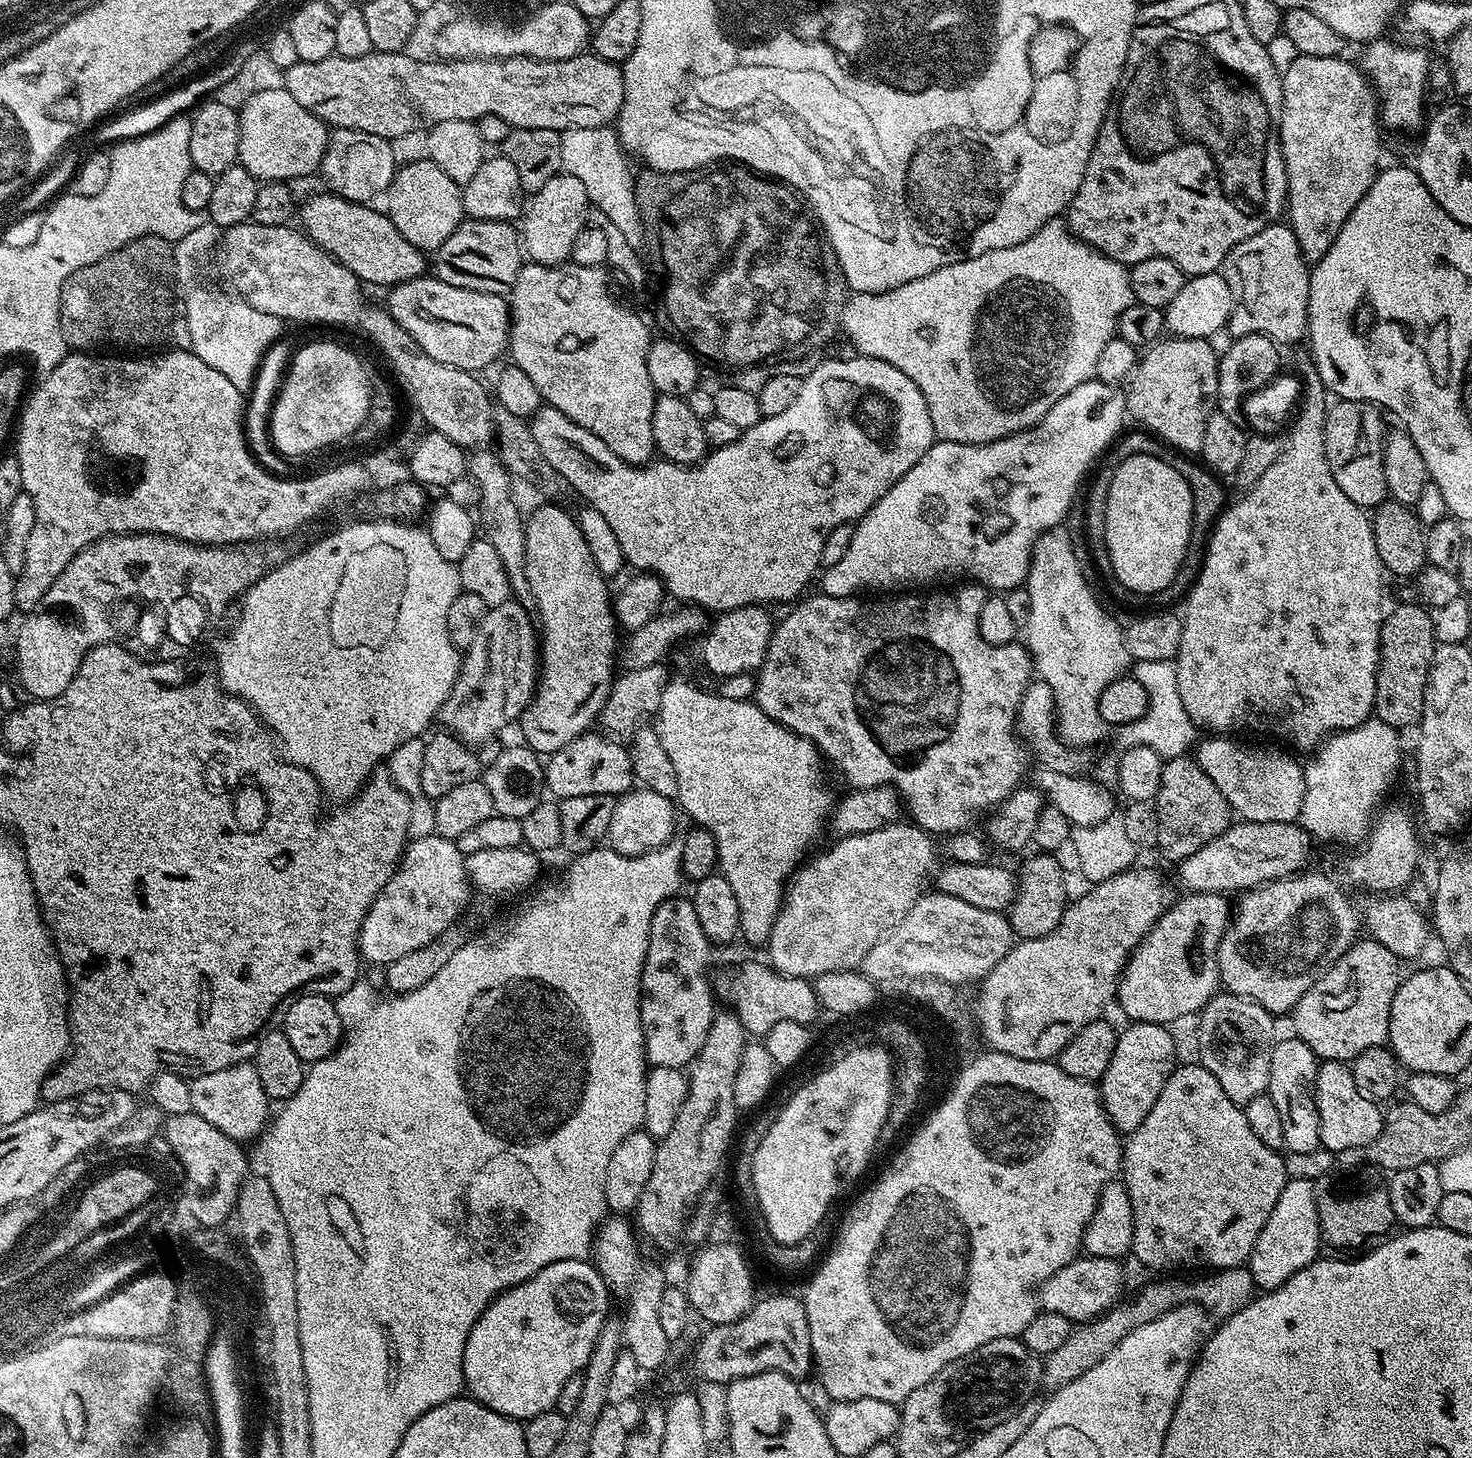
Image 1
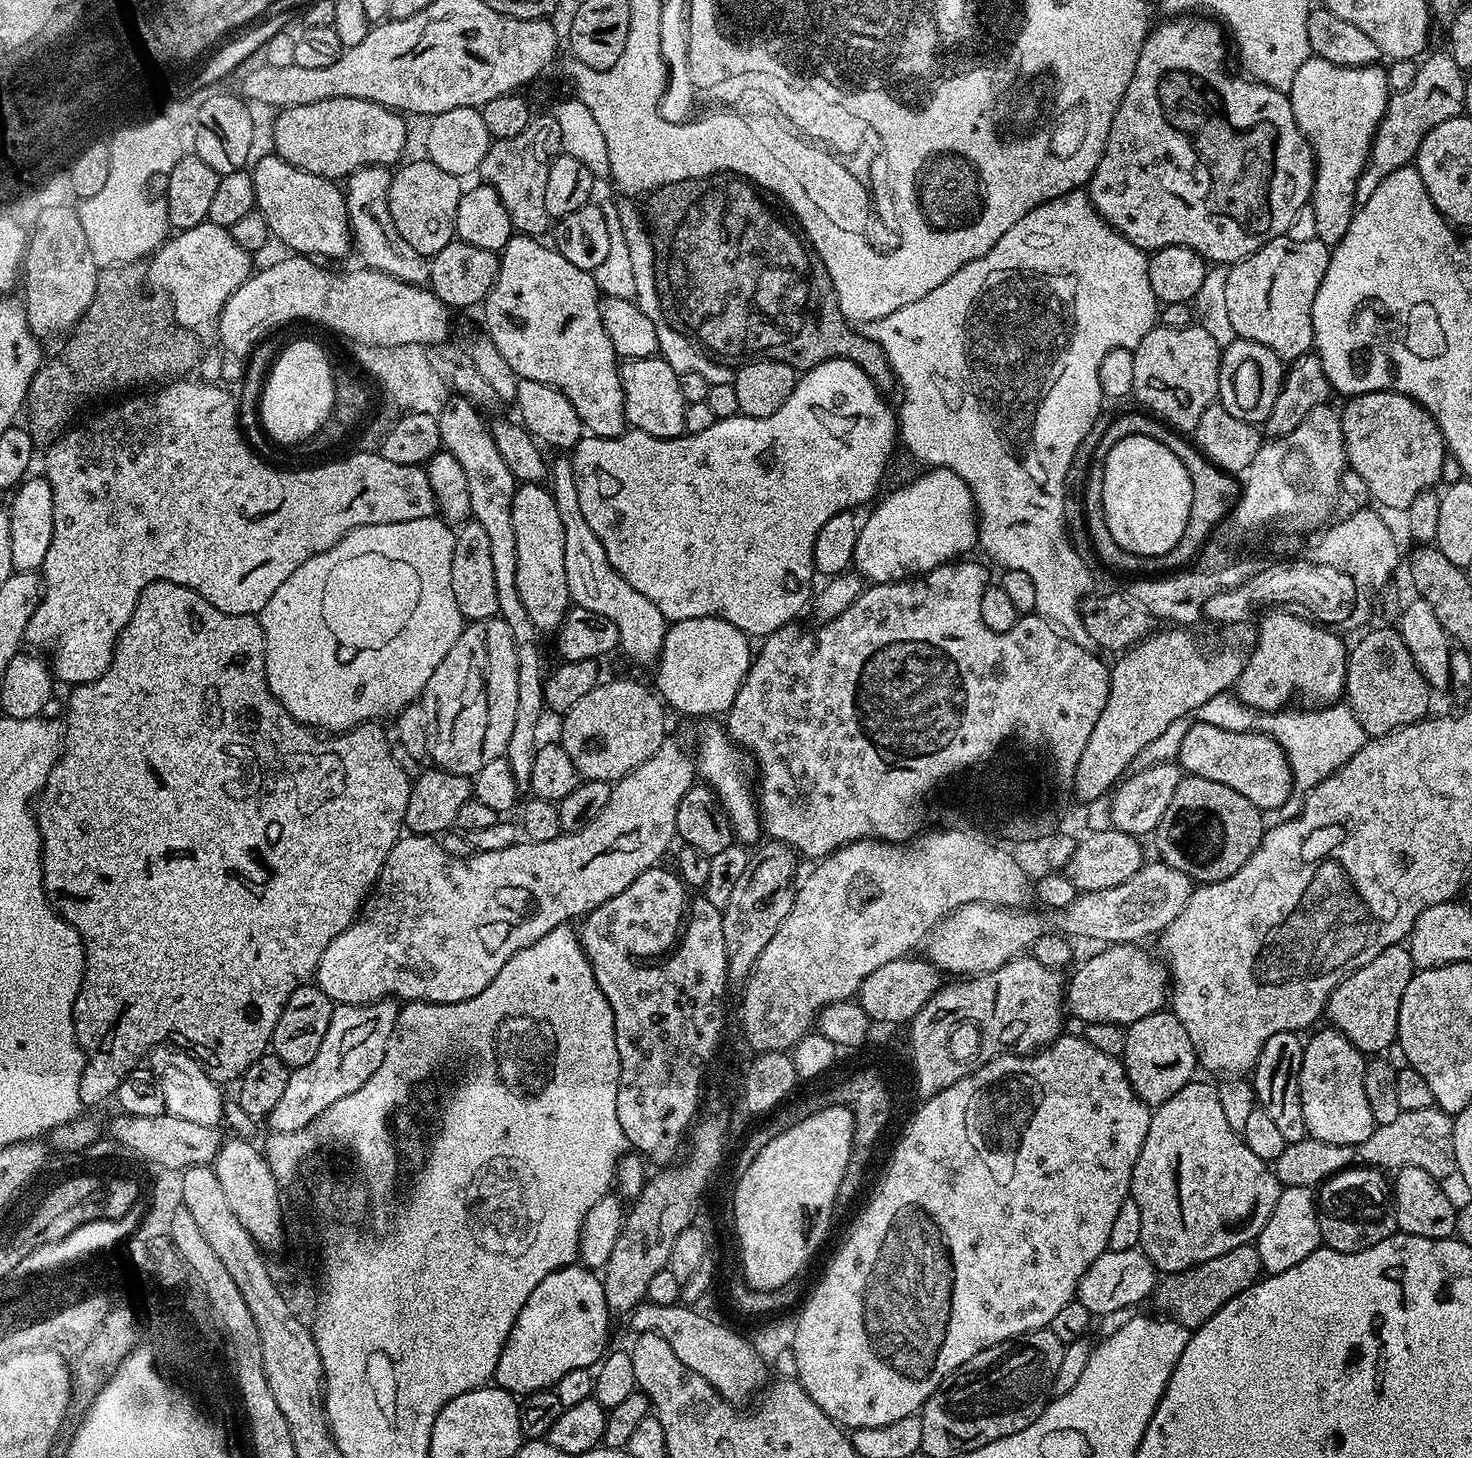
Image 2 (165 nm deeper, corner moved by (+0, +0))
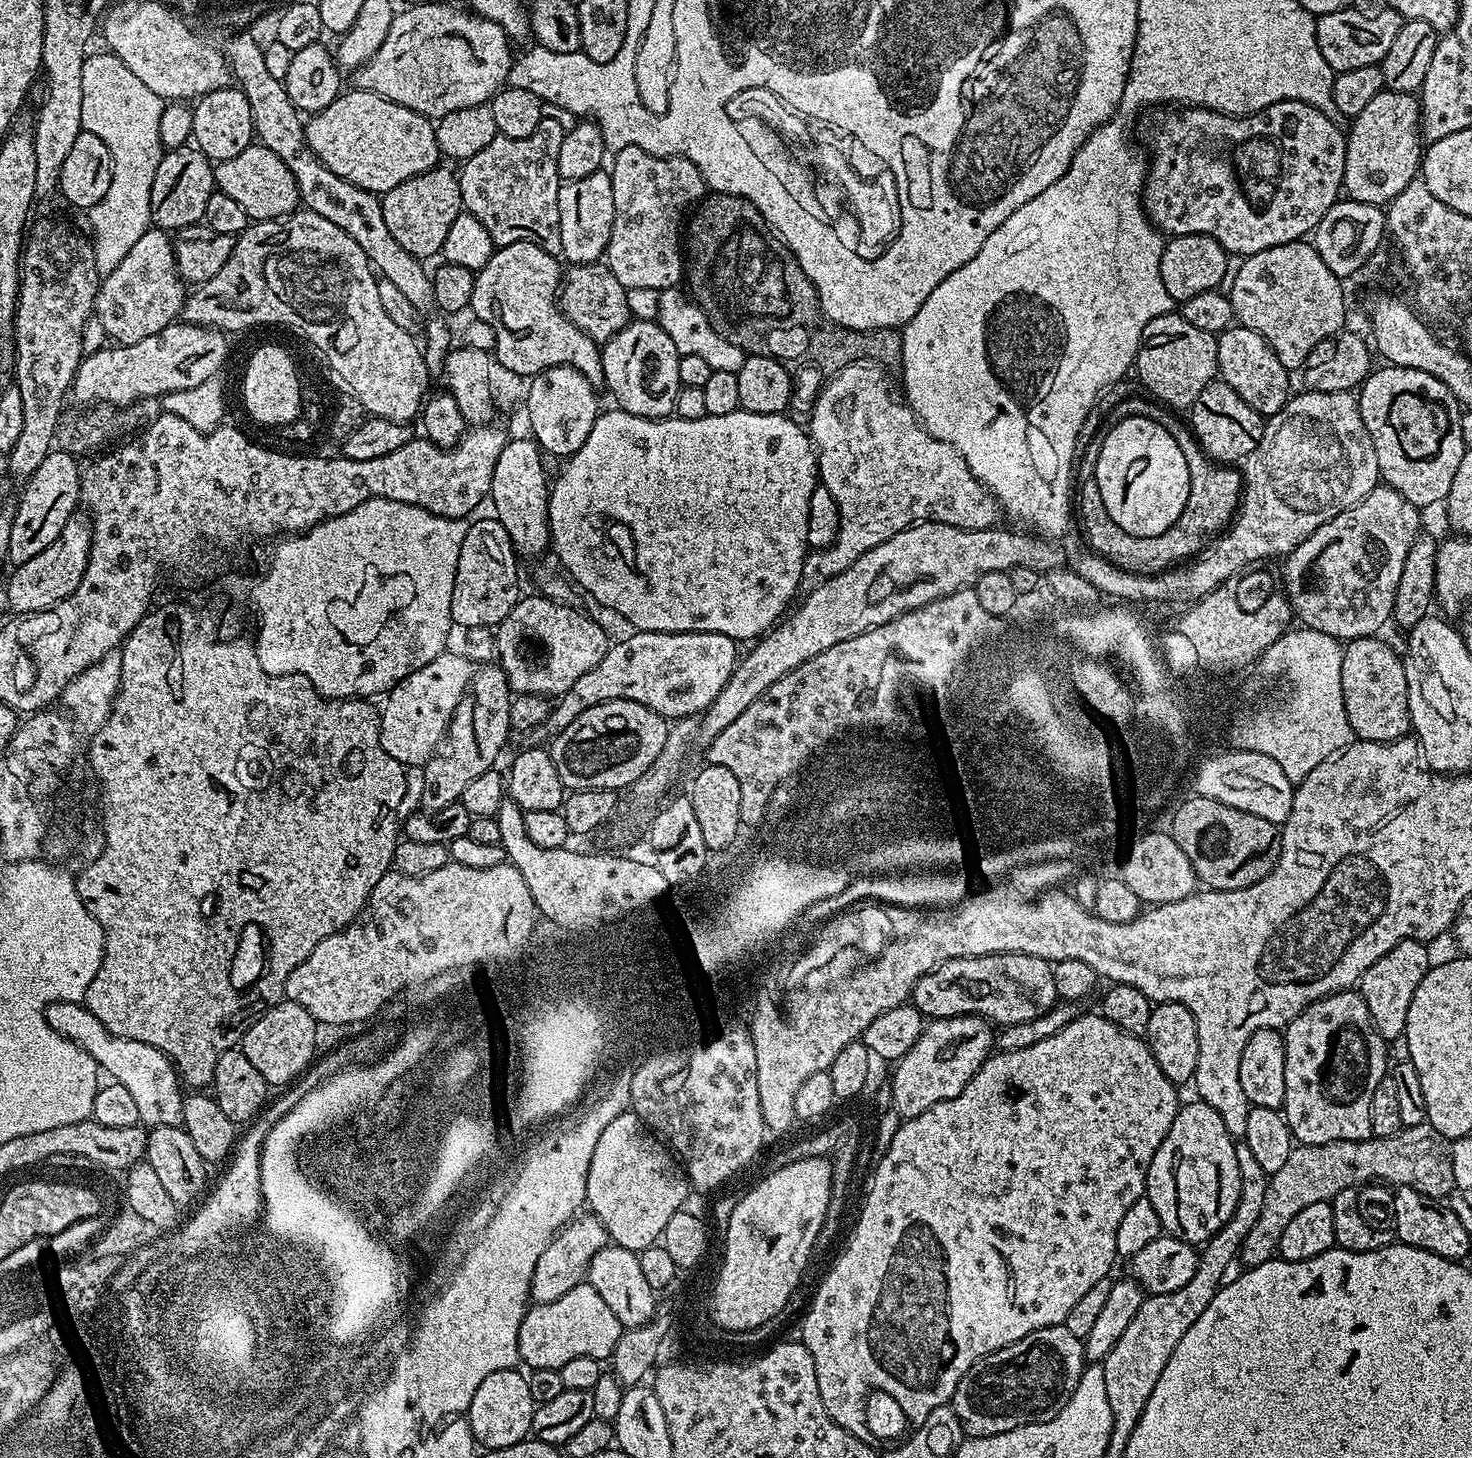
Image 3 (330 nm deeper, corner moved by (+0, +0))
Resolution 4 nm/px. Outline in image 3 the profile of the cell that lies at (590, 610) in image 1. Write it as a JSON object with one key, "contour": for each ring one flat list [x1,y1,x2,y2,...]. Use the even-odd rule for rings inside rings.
{"contour":[[509,439,507,446,498,454,498,462,494,466,490,505,494,518,506,526,506,534,510,534,512,544,517,553,524,556,540,556,550,548,552,535,548,525,548,494,550,476,544,473,542,449,535,440]]}

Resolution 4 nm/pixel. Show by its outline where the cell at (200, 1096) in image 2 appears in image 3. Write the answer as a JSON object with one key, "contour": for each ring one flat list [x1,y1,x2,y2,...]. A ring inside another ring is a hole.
{"contour":[[80,1002,51,1004,45,1008,44,1017,51,1028,58,1030,58,1034,69,1036,79,1048,84,1048,90,1054,90,1058,94,1058,97,1066,112,1075,109,1077,115,1083,130,1090,134,1102,138,1105,140,1119,145,1125,161,1127,183,1125,186,1092,182,1087,182,1077,176,1071,171,1056,146,1042,123,1040,110,1034,110,1030,106,1030,106,1026,102,1026,102,1022,98,1022,98,1018,94,1018,94,1014,90,1014,87,1006]]}

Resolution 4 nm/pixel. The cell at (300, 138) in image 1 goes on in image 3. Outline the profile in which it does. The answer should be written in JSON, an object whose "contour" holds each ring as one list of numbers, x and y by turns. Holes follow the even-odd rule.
{"contour":[[341,91,339,98,330,102,326,110,309,115,304,126,304,141,326,167,338,174,338,178,346,178,367,192,383,194,406,182,406,178,414,178,437,167,439,160,436,159,441,159,442,153,436,141,435,123,429,117,406,106,398,106,373,92,351,91]]}

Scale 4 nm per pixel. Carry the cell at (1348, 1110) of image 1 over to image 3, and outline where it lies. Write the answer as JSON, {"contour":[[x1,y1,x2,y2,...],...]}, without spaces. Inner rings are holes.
{"contour":[[1359,991,1335,992,1302,1010,1298,1018,1289,1022,1282,1032,1286,1050,1286,1098,1284,1121,1300,1144,1325,1144,1339,1140,1367,1140,1372,1135,1370,1102,1374,1089,1384,1076,1389,1075,1389,1041,1378,1034,1370,1018,1370,1010]]}

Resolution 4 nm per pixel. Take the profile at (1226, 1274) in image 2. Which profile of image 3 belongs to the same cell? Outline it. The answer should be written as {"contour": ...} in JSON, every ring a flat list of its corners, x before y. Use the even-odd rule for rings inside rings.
{"contour":[[1425,1122,1403,1127,1395,1136,1374,1136,1367,1140,1339,1140,1325,1144,1300,1144,1293,1147,1282,1170,1271,1173,1266,1186,1262,1214,1254,1222,1254,1230,1246,1234,1240,1247,1239,1263,1253,1268,1277,1255,1282,1230,1298,1210,1314,1206,1314,1202,1330,1202,1342,1190,1383,1182,1388,1186,1407,1186,1435,1200,1444,1200,1456,1191,1454,1162,1449,1141]]}

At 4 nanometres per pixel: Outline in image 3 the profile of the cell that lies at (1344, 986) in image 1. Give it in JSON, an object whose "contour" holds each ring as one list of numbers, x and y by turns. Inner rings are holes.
{"contour":[[1403,940,1394,946,1374,966,1370,966,1358,981,1360,997,1366,1002,1370,1010,1370,1018,1382,1034,1382,1038,1389,1042,1399,1041,1406,1030,1406,1014,1410,1010,1410,1001,1414,999,1414,990,1418,990,1418,982,1427,974,1430,967,1427,943,1419,940]]}

